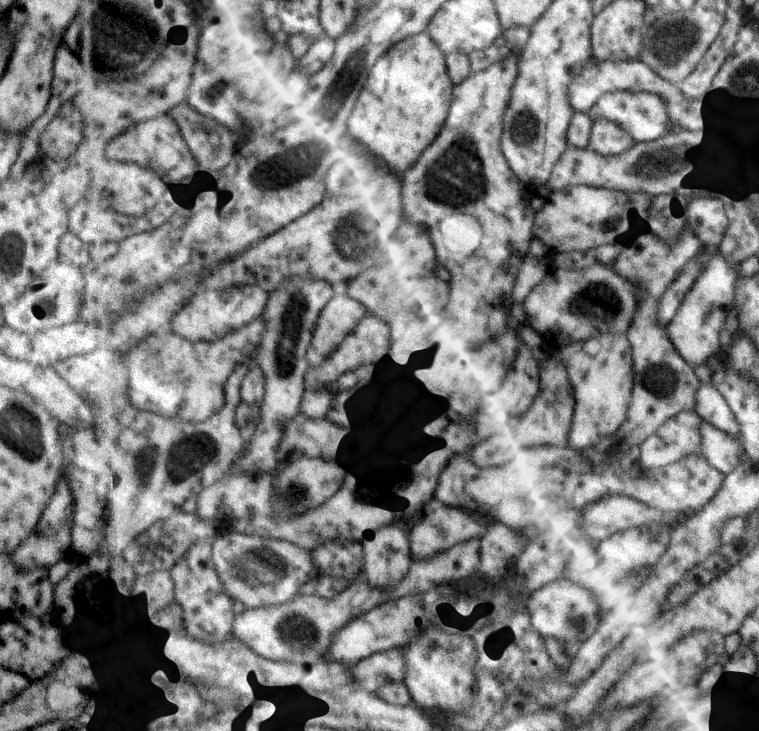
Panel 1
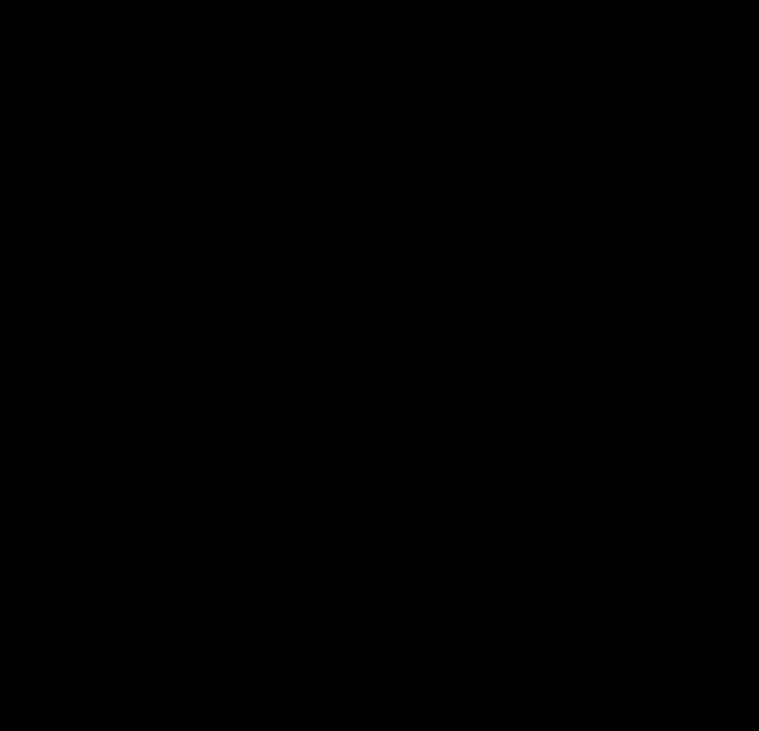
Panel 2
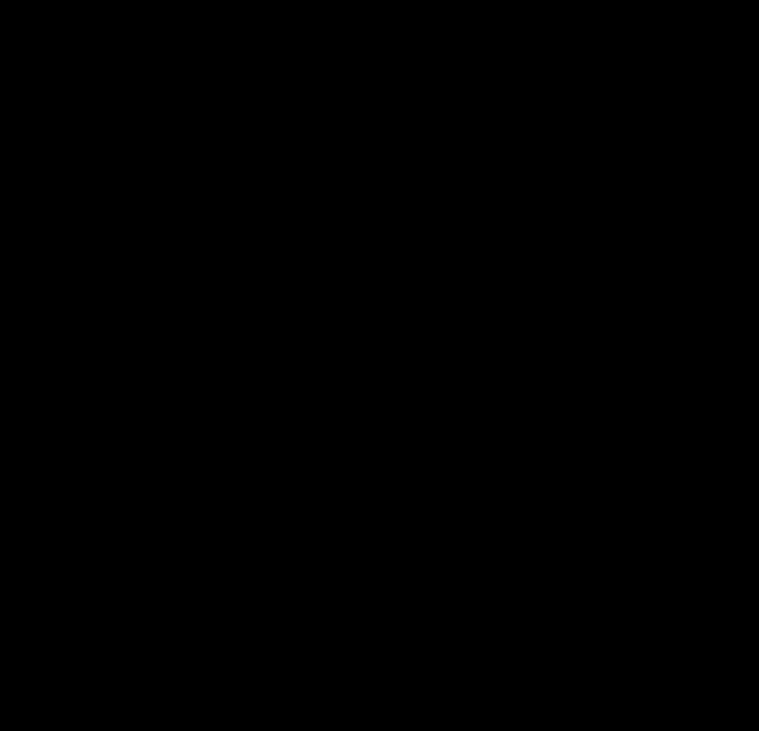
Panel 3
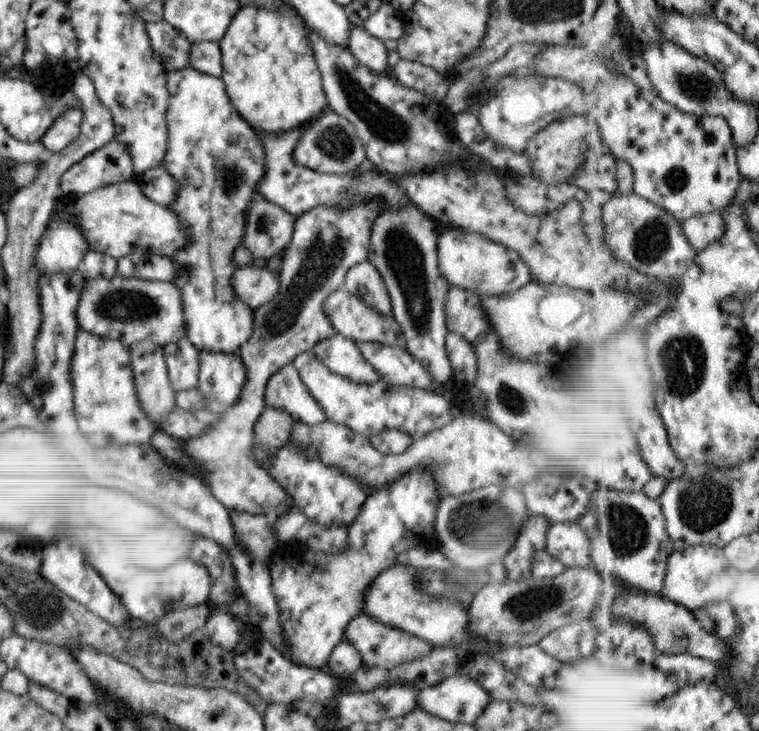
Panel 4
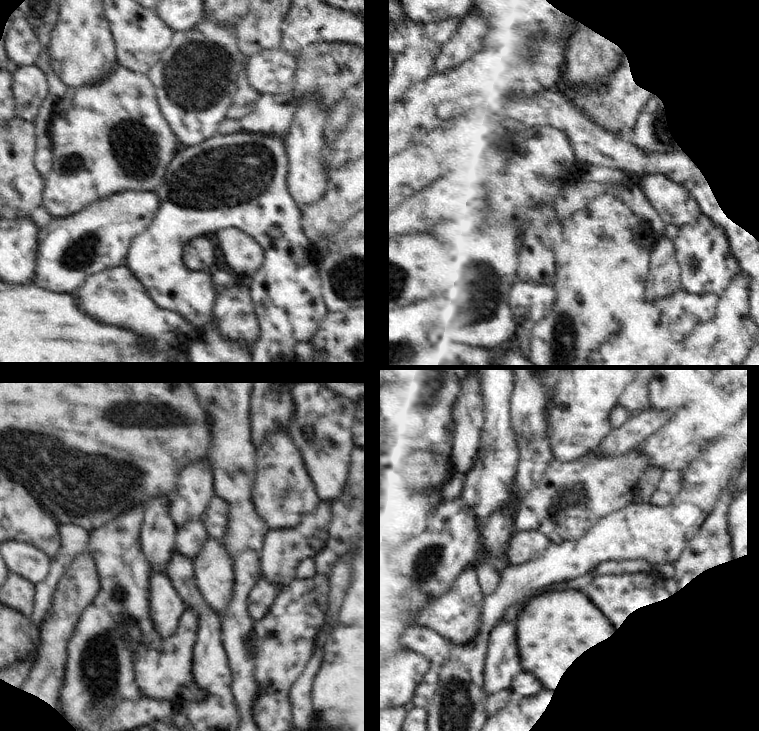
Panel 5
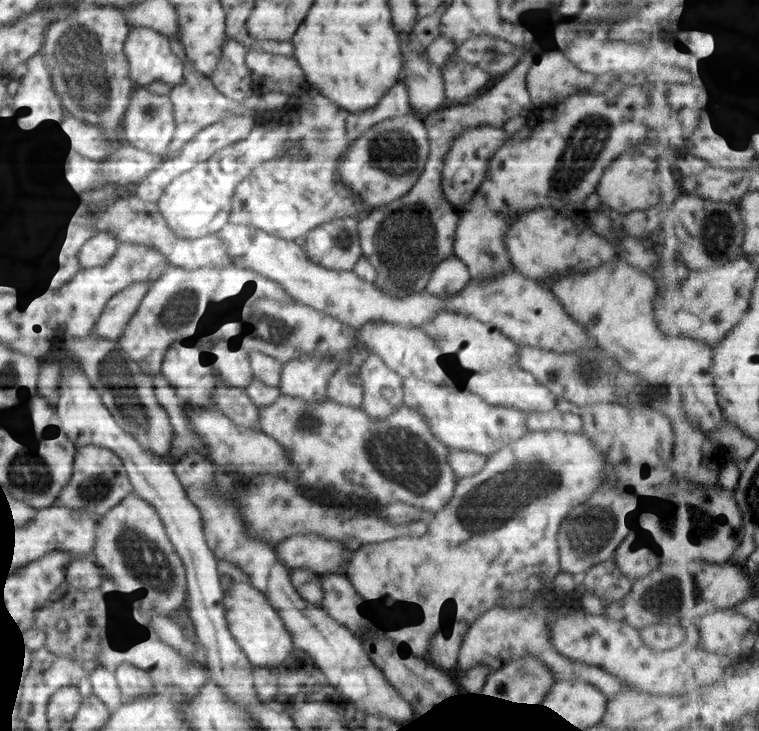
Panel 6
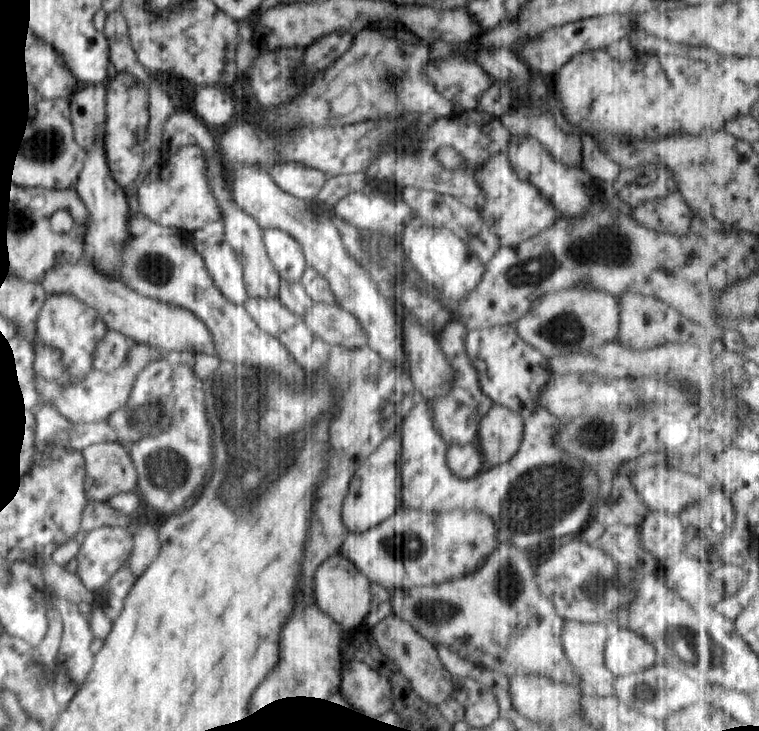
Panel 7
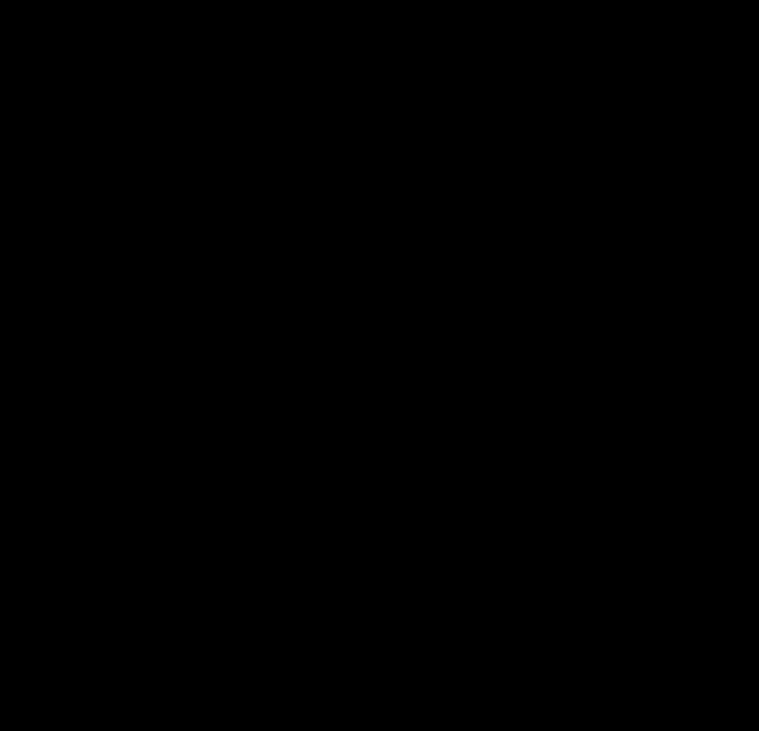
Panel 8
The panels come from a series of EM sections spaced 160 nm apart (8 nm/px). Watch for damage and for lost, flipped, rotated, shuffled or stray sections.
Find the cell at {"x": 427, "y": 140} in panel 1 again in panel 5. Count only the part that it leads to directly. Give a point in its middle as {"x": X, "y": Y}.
{"x": 568, "y": 647}

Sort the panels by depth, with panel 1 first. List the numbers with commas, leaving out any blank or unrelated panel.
1, 4, 6, 7, 5

